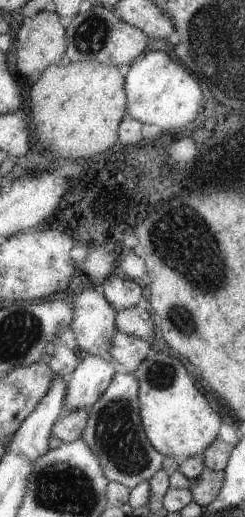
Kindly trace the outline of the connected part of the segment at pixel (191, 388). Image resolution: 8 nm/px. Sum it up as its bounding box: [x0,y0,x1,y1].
[136,353,223,458]

